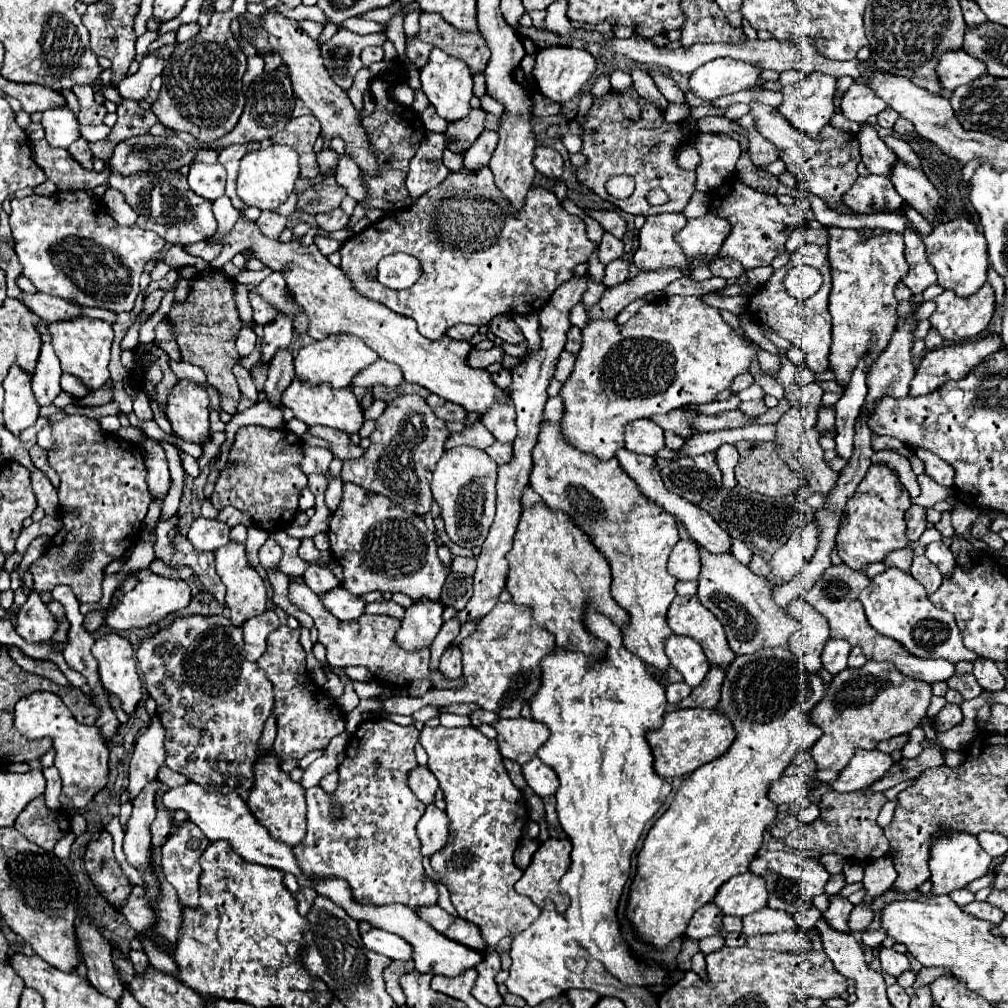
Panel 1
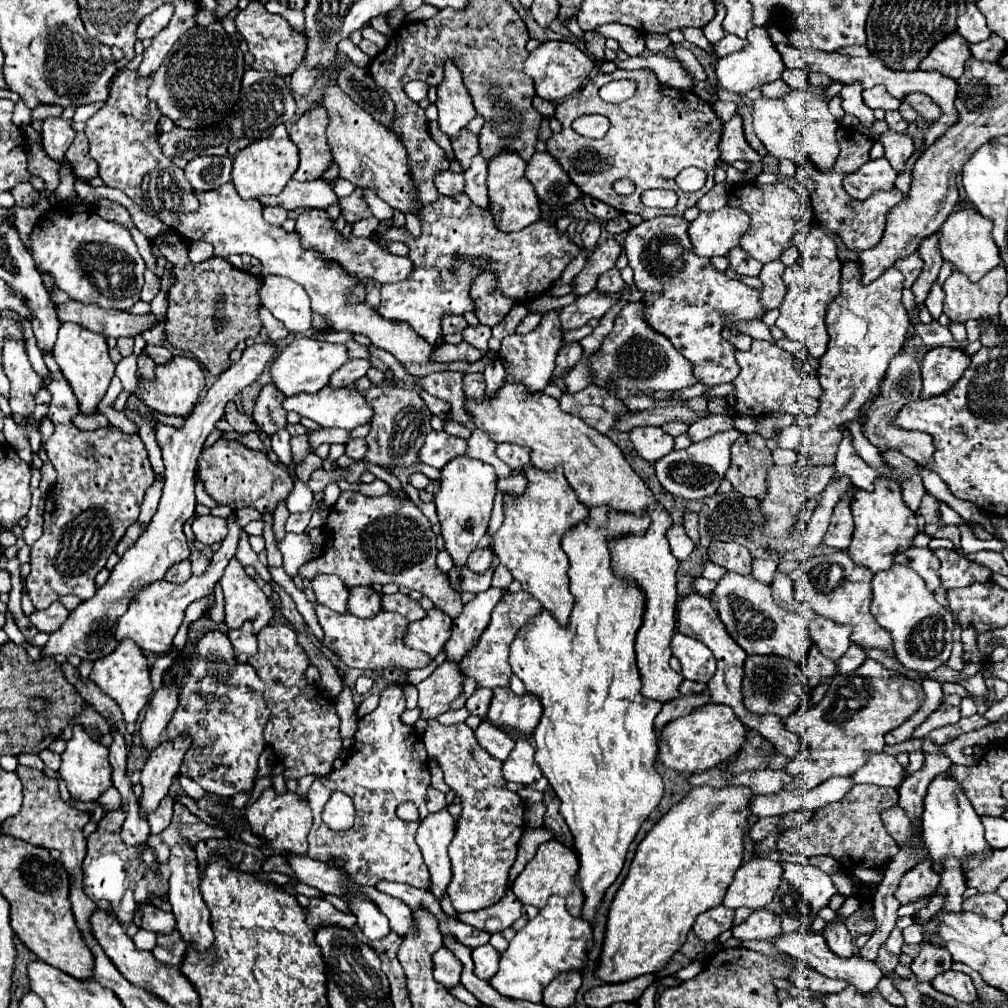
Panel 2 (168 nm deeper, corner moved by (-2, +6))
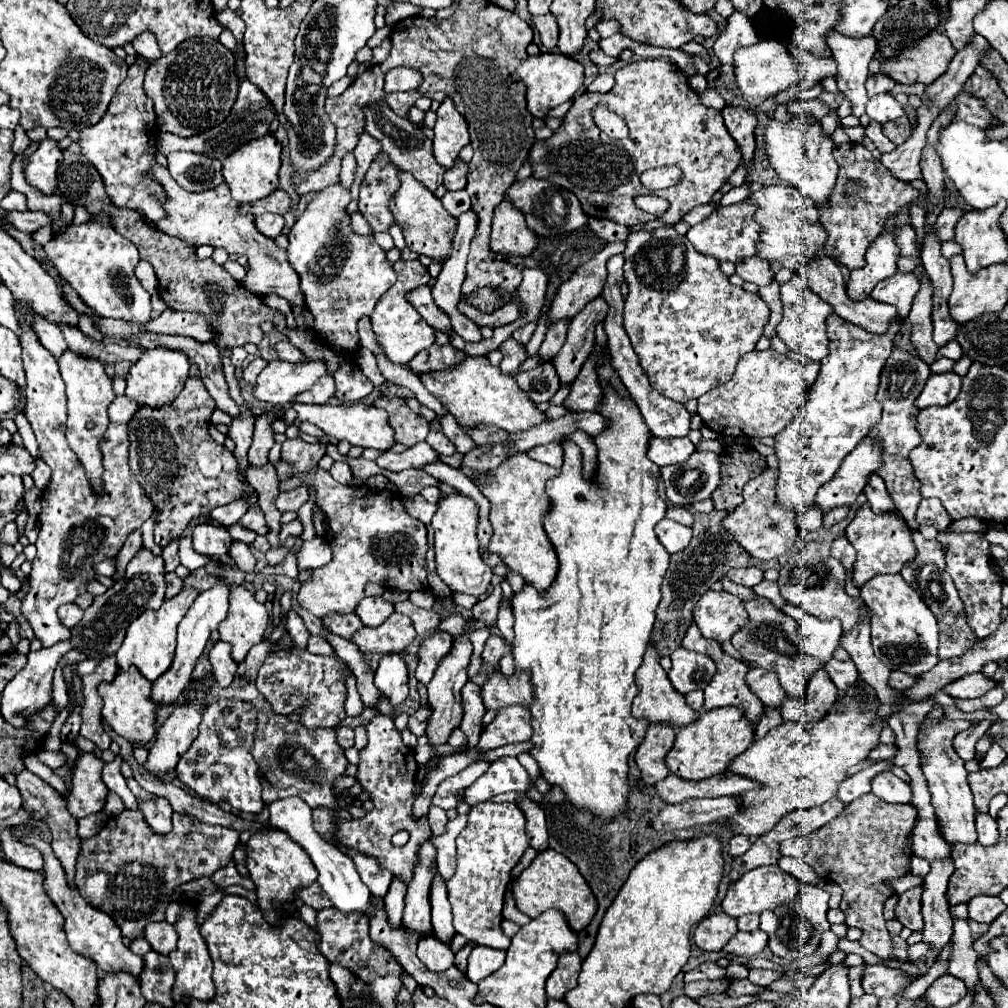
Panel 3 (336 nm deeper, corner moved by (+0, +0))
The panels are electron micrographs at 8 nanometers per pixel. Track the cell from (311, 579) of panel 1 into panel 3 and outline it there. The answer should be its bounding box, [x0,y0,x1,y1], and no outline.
[324,614,362,638]

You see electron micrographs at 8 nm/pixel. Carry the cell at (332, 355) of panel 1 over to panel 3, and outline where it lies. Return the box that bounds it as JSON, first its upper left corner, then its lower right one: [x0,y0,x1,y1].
[254,360,328,406]

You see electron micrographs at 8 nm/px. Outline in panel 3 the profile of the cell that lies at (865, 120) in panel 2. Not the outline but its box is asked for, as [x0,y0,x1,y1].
[828,32,876,118]

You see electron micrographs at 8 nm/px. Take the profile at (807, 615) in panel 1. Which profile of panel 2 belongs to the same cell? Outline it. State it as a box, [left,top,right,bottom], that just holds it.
[806,646,836,690]

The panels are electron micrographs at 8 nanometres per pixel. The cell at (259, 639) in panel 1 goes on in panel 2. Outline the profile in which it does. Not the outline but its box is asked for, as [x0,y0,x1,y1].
[228,622,256,664]

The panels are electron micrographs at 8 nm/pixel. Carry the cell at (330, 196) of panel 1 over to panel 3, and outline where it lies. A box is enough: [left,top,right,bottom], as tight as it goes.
[240,190,292,216]

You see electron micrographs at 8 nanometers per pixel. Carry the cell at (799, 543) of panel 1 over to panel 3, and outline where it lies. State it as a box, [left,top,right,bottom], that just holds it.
[816,438,882,512]

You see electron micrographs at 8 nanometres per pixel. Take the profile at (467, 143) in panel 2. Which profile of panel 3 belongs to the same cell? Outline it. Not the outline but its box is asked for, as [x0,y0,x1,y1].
[444,158,470,190]

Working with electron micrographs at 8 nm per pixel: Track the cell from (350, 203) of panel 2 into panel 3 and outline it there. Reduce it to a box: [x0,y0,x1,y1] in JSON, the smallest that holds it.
[358,152,398,232]

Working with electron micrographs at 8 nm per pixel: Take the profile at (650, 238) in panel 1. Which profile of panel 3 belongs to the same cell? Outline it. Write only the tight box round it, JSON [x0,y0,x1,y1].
[624,226,770,402]

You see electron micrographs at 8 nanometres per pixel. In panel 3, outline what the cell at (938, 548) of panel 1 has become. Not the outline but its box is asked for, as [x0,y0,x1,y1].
[938,530,1002,640]

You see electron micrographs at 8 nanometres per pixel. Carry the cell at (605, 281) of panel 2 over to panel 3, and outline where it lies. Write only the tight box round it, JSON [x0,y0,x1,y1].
[552,296,608,384]

